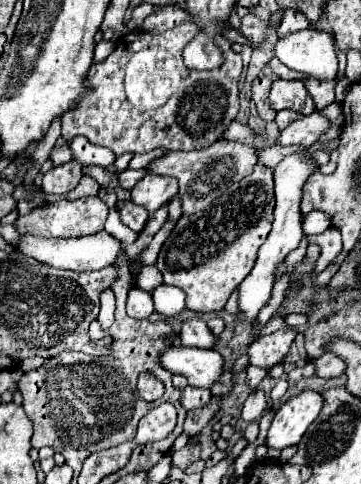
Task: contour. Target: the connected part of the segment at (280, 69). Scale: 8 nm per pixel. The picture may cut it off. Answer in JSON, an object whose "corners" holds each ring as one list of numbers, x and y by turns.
{"corners":[[272,57,272,61,268,63,268,67,270,67,280,79,300,79,300,81,306,79,306,77,302,77,302,73,289,69,283,63,280,63,276,57]]}

